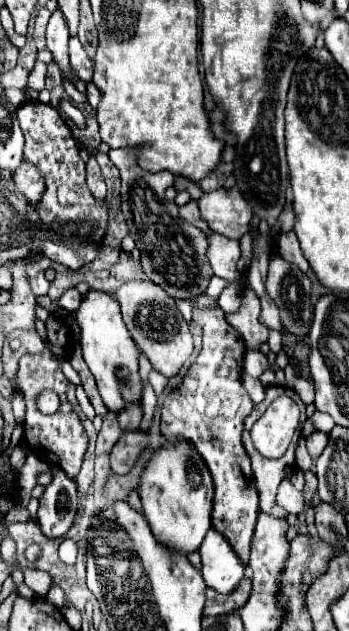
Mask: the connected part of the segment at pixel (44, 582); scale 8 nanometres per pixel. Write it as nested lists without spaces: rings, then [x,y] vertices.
[[[24,568],[24,582],[34,590],[36,598],[46,598],[48,590],[50,590],[50,584],[52,584],[52,578],[50,574],[42,572],[42,570],[36,570],[36,568]]]

